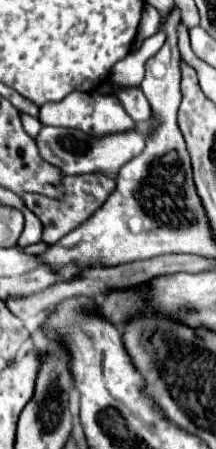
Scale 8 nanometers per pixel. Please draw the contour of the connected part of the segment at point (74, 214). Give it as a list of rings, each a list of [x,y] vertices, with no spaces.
[[[101,172],[65,176],[63,184],[65,184],[65,196],[61,200],[51,200],[41,194],[23,194],[27,208],[33,210],[39,216],[39,220],[43,222],[43,242],[47,242],[47,244],[59,242],[65,234],[75,230],[77,226],[81,226],[87,218],[91,218],[91,214],[95,214],[95,210],[99,210],[99,206],[103,206],[103,202],[115,190],[115,180]]]

